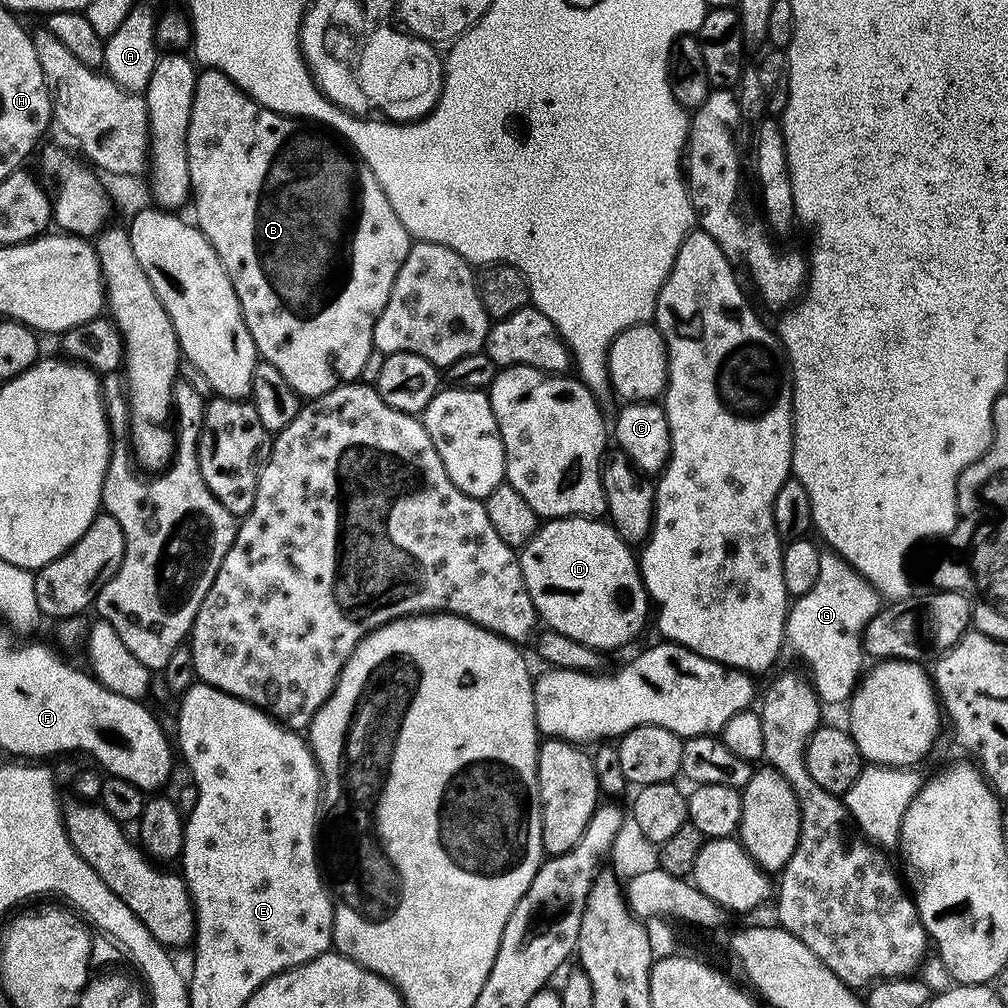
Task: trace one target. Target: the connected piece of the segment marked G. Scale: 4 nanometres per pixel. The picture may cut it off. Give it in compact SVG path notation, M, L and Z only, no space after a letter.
M831 550L820 553L819 562L821 569L818 572L814 587L806 594L799 596L791 603L788 609L787 624L784 635L787 643L794 646L795 650L808 662L812 672L810 676L813 688L821 703L838 704L851 699L852 693L859 683L862 674L866 653L863 646L864 628L870 618L882 607L882 597L864 576L859 575L846 561Z

